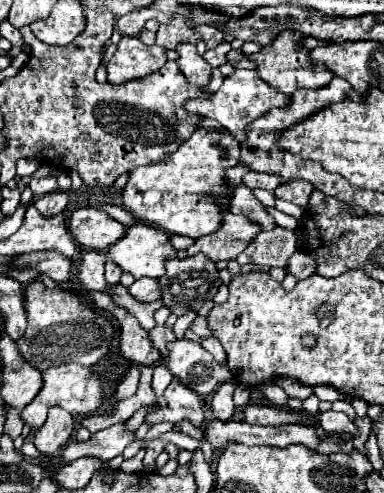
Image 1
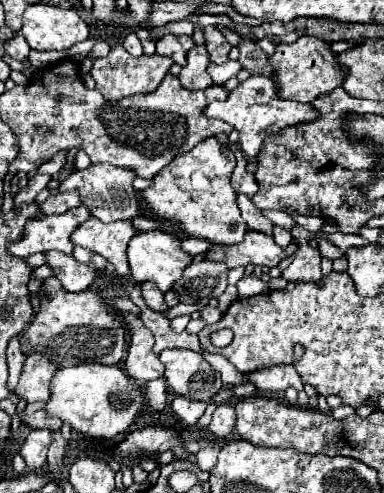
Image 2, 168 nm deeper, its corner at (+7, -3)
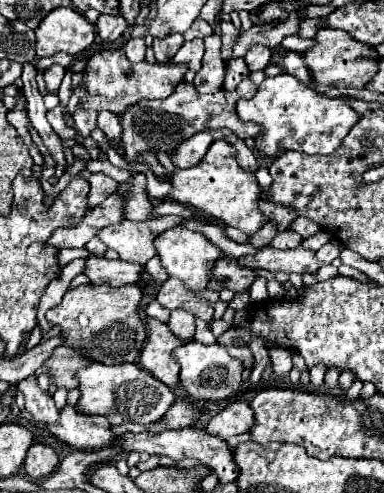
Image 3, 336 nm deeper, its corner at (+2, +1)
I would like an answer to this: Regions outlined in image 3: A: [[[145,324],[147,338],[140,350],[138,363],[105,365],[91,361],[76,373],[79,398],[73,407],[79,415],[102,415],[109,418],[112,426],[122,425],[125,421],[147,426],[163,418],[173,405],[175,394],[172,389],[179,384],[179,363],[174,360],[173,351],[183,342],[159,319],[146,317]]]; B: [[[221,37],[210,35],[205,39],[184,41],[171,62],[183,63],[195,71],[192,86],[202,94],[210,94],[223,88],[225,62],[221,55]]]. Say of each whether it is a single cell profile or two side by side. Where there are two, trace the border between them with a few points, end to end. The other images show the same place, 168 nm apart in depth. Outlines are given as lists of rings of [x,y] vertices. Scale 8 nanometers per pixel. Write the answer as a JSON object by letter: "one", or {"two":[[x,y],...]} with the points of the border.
{"A":{"two":[[137,363],[154,376],[171,389]]},"B":{"two":[[203,39],[203,55],[197,72]]}}

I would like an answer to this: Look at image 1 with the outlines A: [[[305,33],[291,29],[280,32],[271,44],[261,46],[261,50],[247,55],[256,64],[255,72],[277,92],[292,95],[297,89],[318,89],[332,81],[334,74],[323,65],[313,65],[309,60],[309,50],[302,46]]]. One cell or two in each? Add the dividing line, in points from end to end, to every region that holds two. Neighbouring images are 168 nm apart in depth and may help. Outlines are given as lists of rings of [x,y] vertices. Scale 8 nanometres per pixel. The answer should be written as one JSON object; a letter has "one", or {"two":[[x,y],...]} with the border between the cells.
{"A":"one"}

